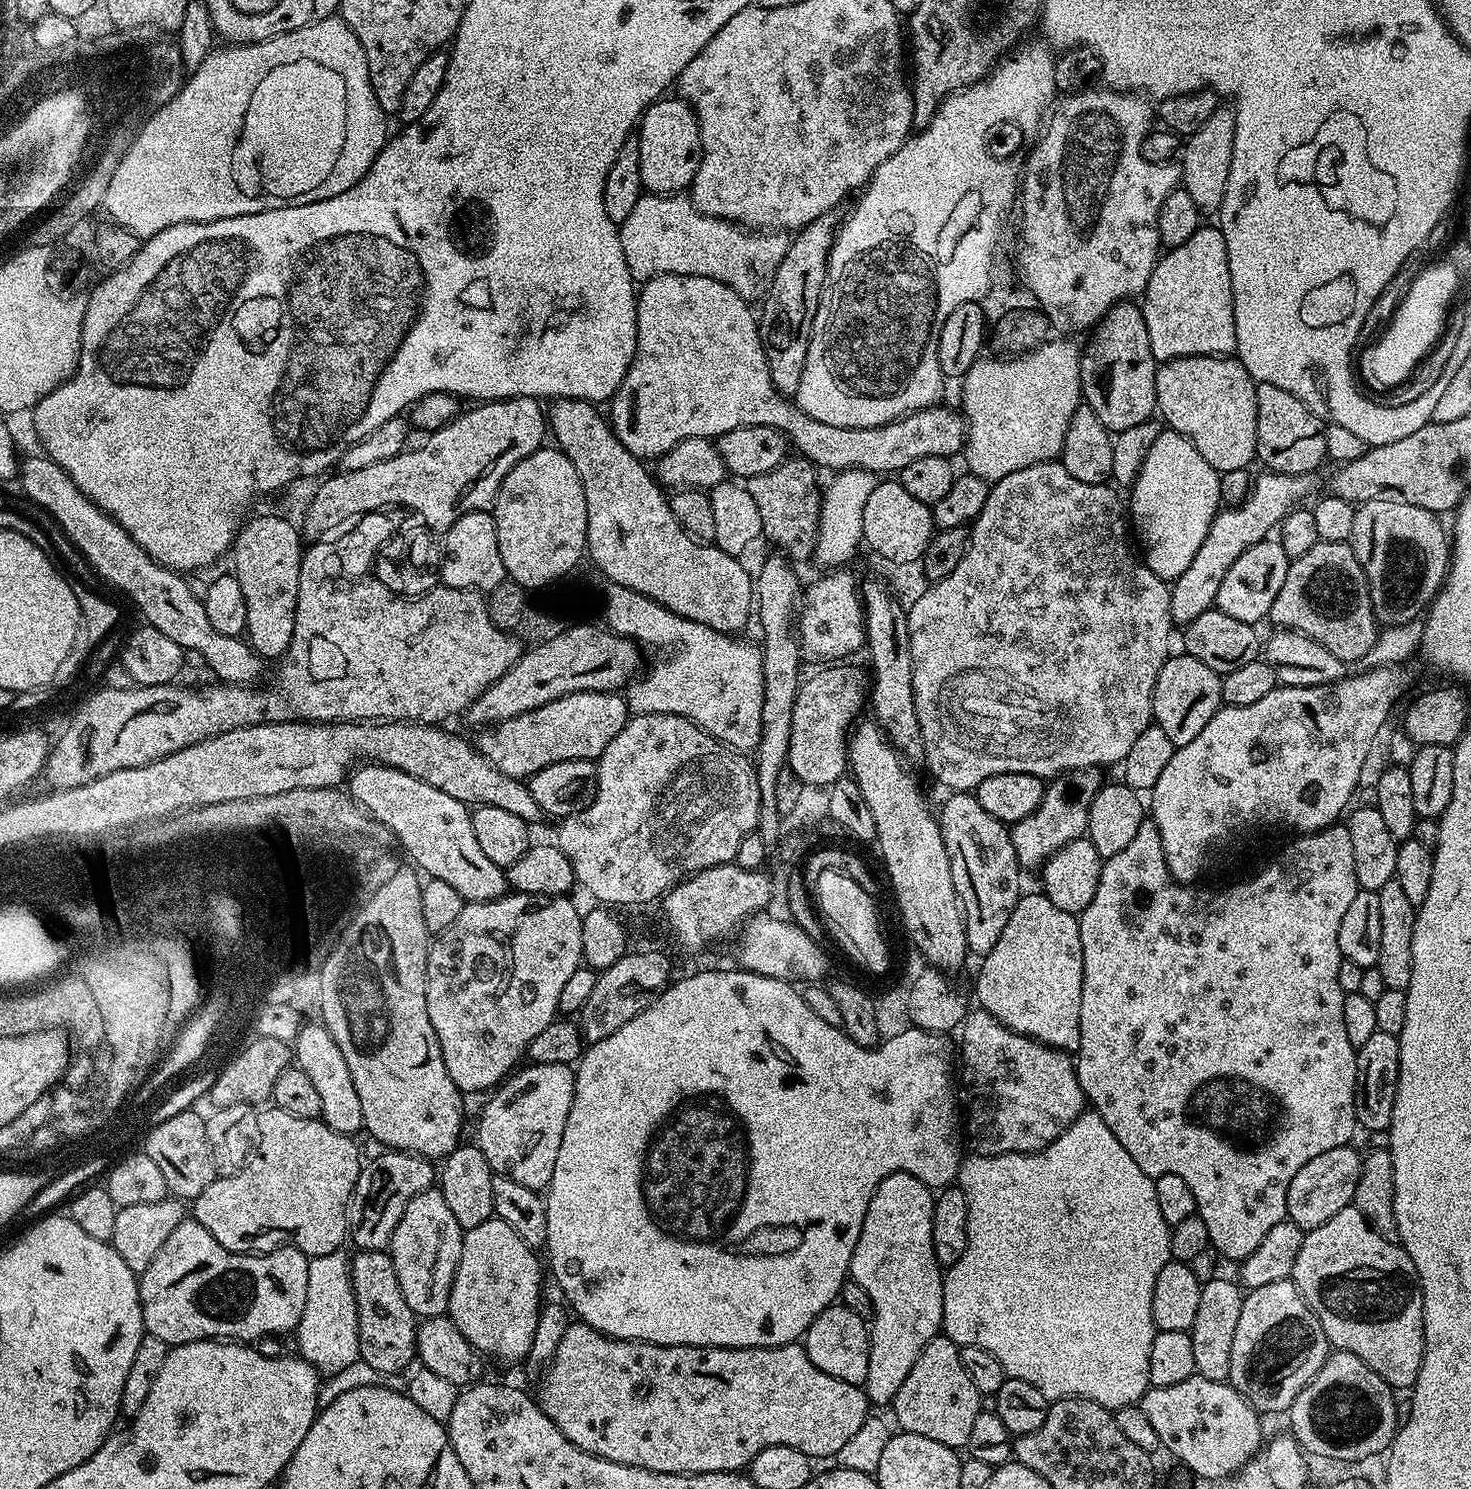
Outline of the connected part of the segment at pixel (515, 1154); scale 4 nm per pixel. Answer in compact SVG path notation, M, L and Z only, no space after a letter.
M529 1063L527 1067L513 1071L487 1097L488 1105L480 1116L480 1129L474 1140L482 1154L486 1154L486 1162L490 1162L495 1175L514 1178L514 1182L522 1182L522 1186L544 1190L552 1181L558 1146L562 1146L562 1130L566 1130L566 1118L570 1114L576 1093L576 1074L567 1064Z

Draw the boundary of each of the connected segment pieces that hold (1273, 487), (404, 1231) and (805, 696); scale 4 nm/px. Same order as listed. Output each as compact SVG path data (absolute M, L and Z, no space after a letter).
M1261 471L1261 476L1256 476L1251 481L1248 496L1240 504L1225 507L1217 512L1216 517L1210 522L1210 530L1190 566L1182 570L1177 580L1171 581L1170 610L1172 611L1172 623L1176 626L1187 626L1198 618L1208 608L1213 607L1218 586L1222 586L1222 578L1226 578L1226 570L1238 562L1238 558L1250 546L1254 546L1259 540L1265 539L1268 532L1277 527L1280 521L1297 507L1316 488L1316 476L1295 476L1294 474L1282 474L1281 472Z
M439 1187L427 1188L422 1194L410 1198L406 1210L402 1210L402 1218L398 1218L398 1226L394 1226L390 1255L394 1262L394 1274L398 1274L398 1286L402 1286L402 1298L406 1298L406 1306L410 1306L417 1318L447 1313L450 1286L462 1258L464 1233L465 1229L458 1226L458 1218L454 1218L450 1206L446 1206L446 1198Z
M844 666L821 667L821 672L801 683L796 695L786 768L799 778L801 785L830 786L848 768L850 729L857 723L860 707L866 704L866 672L840 667Z

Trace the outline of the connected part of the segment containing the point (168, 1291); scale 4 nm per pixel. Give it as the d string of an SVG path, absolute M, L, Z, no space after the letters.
M186 1218L166 1238L162 1250L154 1254L154 1262L139 1273L140 1305L145 1333L162 1338L169 1346L189 1344L199 1340L225 1342L256 1342L263 1336L276 1336L279 1332L295 1333L306 1307L307 1268L309 1257L291 1246L264 1252L261 1256L226 1250L194 1218Z

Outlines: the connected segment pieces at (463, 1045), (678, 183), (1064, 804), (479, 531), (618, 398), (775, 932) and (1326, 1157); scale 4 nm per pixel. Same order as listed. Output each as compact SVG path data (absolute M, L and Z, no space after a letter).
M513 891L499 900L478 900L465 903L464 909L454 918L450 927L445 928L431 941L428 949L428 973L426 974L426 1010L430 1014L430 1026L434 1026L434 1034L438 1034L438 1046L442 1050L442 1058L446 1062L446 1070L450 1078L460 1088L461 1093L484 1092L495 1089L521 1063L527 1053L530 1042L546 1030L560 1012L560 999L566 982L574 970L582 967L582 912L571 904L568 896L531 896L525 892Z
M668 99L654 101L638 121L643 191L658 196L671 196L691 189L704 153L700 127L687 100Z
M1079 768L1076 772L1067 773L1063 778L1053 779L1044 789L1044 800L1038 806L1038 810L1034 810L1034 814L1030 814L1016 824L1011 825L1010 831L1014 854L1018 858L1021 869L1039 869L1044 861L1049 856L1055 854L1062 846L1081 839L1087 833L1088 819L1090 818L1090 802L1094 802L1094 794L1098 794L1098 790L1102 786L1100 776L1102 776L1101 769Z
M473 510L464 516L459 516L454 526L447 528L443 536L442 559L438 569L438 576L443 587L466 588L473 592L486 594L505 580L502 554L498 554L496 518L491 511Z
M666 274L645 280L639 285L636 297L636 353L626 378L618 386L610 401L612 431L638 459L655 461L667 454L686 438L715 438L738 426L765 424L787 436L791 447L801 457L811 460L817 469L833 468L839 474L849 470L899 474L917 458L946 456L963 453L965 446L965 419L955 408L933 406L909 412L889 424L873 428L843 428L810 418L789 397L776 389L770 380L770 366L762 350L762 338L757 313L753 305L743 300L730 286L705 276Z
M771 914L749 916L739 929L735 940L736 960L740 963L737 965L743 971L789 982L820 982L828 972L828 960L824 957L819 942L792 920L779 920Z
M1348 1144L1326 1150L1326 1154L1318 1154L1318 1158L1310 1158L1310 1162L1306 1162L1306 1166L1302 1166L1298 1174L1294 1174L1290 1190L1286 1190L1287 1219L1293 1220L1305 1230L1330 1222L1330 1218L1334 1218L1338 1210L1352 1204L1363 1165L1361 1153L1356 1153Z

